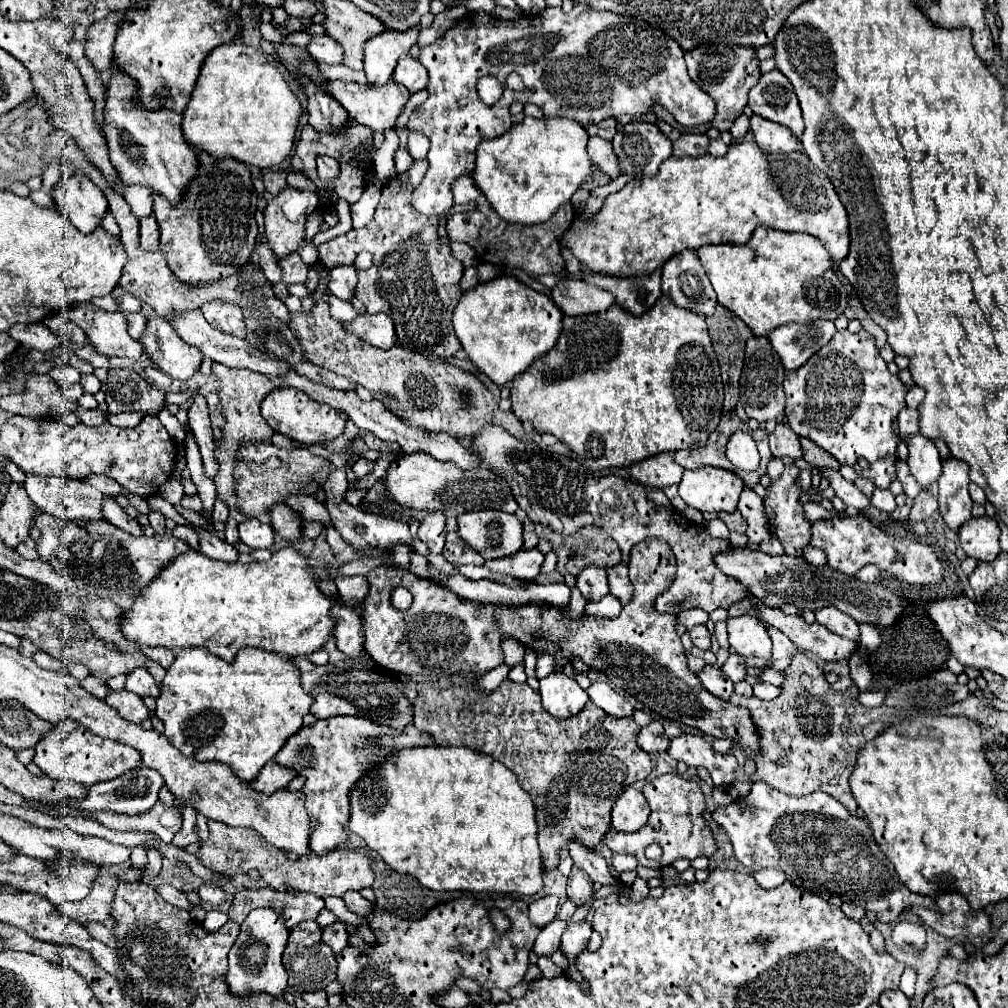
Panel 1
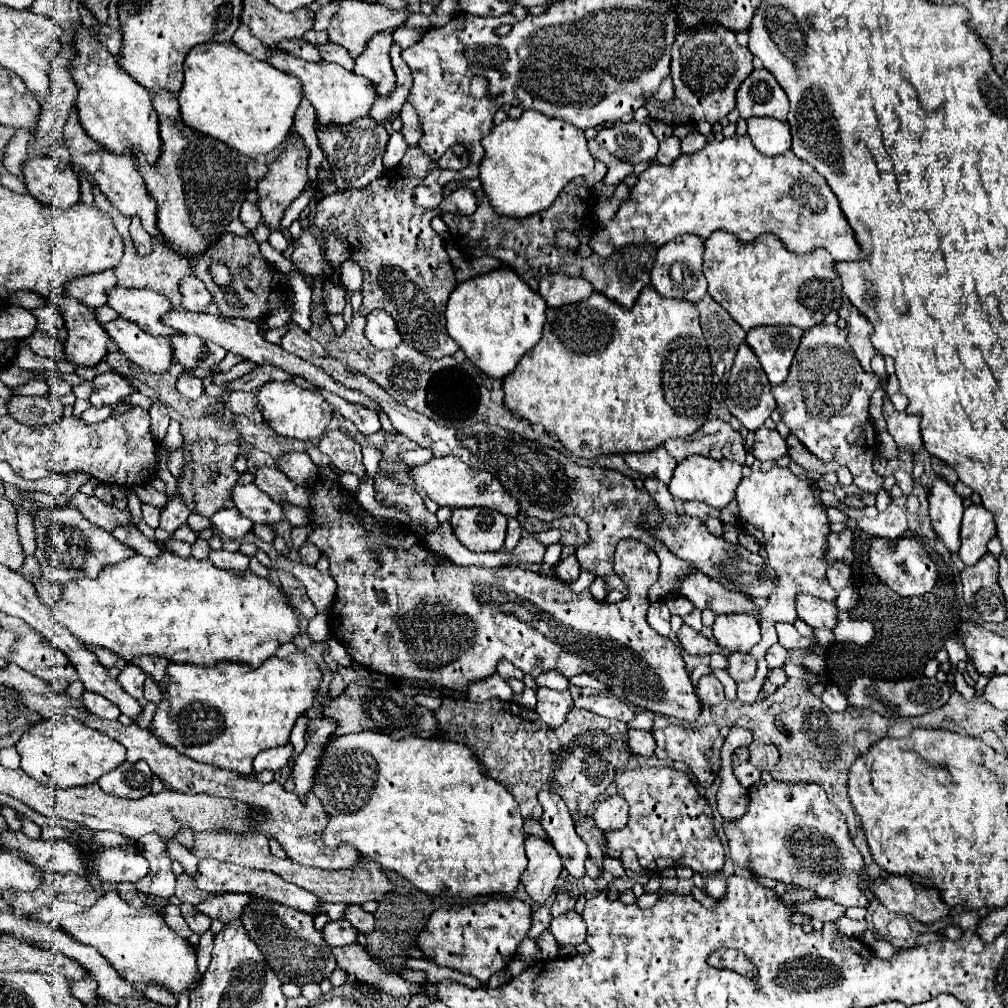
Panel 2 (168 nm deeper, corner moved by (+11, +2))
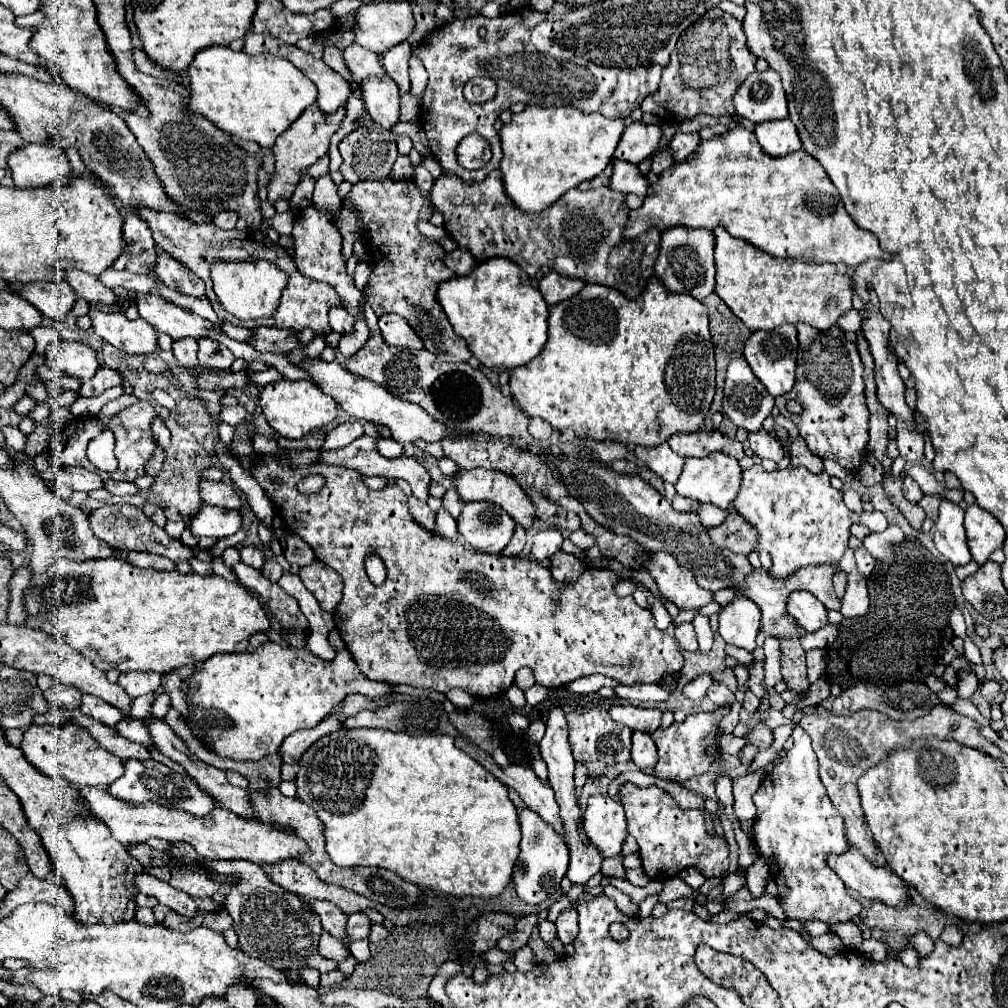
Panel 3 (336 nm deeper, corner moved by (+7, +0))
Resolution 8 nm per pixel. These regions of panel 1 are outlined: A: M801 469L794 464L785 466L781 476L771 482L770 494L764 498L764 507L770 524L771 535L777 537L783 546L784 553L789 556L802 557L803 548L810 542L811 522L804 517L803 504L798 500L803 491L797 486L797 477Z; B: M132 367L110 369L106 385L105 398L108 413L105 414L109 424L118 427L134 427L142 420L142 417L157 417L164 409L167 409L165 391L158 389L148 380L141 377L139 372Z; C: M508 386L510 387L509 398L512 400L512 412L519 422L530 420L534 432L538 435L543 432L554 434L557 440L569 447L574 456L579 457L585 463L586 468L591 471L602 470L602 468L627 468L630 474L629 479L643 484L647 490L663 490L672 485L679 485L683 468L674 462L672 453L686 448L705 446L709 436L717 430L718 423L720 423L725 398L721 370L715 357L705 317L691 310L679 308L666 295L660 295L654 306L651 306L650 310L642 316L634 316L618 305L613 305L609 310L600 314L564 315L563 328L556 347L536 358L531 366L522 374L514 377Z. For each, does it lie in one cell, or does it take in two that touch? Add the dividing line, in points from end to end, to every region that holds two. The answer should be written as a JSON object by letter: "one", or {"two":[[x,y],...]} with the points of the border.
{"A":"one","B":{"two":[[108,412],[138,411],[143,416]]},"C":{"two":[[671,453],[664,451],[645,457],[633,463],[628,469]]}}

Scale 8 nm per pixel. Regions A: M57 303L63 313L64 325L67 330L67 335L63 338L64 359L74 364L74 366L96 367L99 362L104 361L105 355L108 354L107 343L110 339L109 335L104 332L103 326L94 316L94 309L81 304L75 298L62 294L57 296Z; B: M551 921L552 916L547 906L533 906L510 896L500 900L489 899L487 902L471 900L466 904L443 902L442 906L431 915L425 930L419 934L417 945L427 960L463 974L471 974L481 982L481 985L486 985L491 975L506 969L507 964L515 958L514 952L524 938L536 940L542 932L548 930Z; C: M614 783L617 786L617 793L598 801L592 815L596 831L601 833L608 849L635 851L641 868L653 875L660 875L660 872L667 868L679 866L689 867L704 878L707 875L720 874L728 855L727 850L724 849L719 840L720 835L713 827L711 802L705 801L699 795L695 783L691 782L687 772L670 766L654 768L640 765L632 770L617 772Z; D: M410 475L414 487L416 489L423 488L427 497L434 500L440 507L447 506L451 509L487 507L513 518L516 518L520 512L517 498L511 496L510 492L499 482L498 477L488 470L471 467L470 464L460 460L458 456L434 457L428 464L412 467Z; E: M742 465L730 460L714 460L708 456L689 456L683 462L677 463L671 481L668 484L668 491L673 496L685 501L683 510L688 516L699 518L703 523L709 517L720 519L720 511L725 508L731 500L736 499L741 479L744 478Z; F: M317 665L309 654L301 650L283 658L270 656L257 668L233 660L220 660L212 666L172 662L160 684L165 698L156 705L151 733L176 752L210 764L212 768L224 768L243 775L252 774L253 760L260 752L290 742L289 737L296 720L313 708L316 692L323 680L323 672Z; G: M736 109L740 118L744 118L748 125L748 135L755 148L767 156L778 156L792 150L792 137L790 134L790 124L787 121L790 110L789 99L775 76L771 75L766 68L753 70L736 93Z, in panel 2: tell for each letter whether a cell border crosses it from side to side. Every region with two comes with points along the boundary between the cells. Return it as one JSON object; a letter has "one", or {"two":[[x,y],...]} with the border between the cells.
{"A":"one","B":{"two":[[533,906],[530,913],[530,927],[526,932],[527,936]]},"C":{"two":[[617,793],[628,806],[626,824],[618,830],[611,830],[602,835]]},"D":"one","E":{"two":[[685,501],[702,501],[720,510]]},"F":"one","G":{"two":[[746,121],[752,116],[770,116],[786,121]]}}

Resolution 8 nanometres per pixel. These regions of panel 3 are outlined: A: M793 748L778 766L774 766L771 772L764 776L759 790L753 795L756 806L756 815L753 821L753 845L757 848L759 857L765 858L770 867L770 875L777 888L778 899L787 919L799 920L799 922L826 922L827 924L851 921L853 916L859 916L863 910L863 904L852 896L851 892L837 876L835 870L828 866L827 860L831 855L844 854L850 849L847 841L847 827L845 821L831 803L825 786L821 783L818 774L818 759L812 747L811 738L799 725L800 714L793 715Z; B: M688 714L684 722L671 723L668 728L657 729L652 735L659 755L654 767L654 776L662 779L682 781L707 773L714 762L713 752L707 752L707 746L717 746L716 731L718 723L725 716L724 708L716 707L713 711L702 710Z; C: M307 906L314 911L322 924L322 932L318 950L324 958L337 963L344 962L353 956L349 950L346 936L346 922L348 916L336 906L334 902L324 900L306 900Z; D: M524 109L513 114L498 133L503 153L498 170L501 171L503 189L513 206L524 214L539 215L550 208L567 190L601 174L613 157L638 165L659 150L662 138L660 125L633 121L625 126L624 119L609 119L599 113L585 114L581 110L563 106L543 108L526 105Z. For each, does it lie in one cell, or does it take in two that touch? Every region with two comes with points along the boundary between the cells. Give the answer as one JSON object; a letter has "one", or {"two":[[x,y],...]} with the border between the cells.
{"A":"one","B":"one","C":{"two":[[324,931],[326,930],[331,933],[347,945]]},"D":{"two":[[626,126],[614,147],[614,156]]}}

